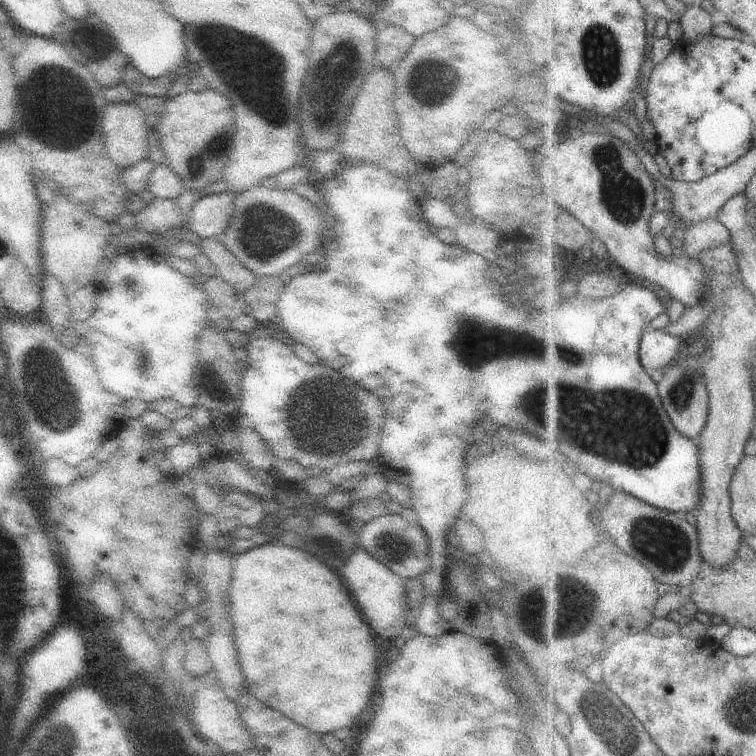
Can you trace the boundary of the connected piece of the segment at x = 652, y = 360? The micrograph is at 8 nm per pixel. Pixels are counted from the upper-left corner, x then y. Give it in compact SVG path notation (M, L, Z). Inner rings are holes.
M649 329L640 341L640 358L648 370L665 370L682 357L684 340L664 329Z

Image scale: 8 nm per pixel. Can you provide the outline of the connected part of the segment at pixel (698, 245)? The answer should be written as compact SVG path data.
M706 219L697 223L683 224L686 229L684 246L686 254L699 259L703 250L717 249L727 243L732 243L734 235L718 219Z

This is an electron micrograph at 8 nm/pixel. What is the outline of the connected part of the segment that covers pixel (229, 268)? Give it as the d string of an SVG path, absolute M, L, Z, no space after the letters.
M202 237L203 253L214 263L218 274L240 292L248 290L259 277L247 269L240 259L224 244L222 238Z

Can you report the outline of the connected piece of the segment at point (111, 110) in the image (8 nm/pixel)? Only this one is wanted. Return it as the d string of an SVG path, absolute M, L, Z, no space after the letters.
M134 101L107 103L103 124L108 156L123 169L136 166L152 155L148 147L151 126L144 111Z

